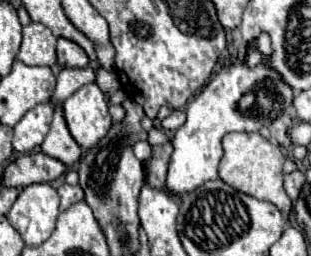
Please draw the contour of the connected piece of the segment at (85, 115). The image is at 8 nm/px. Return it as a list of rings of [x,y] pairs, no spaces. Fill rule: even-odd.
[[[89,83],[63,101],[67,127],[83,151],[91,149],[111,127],[107,101],[97,83]]]

